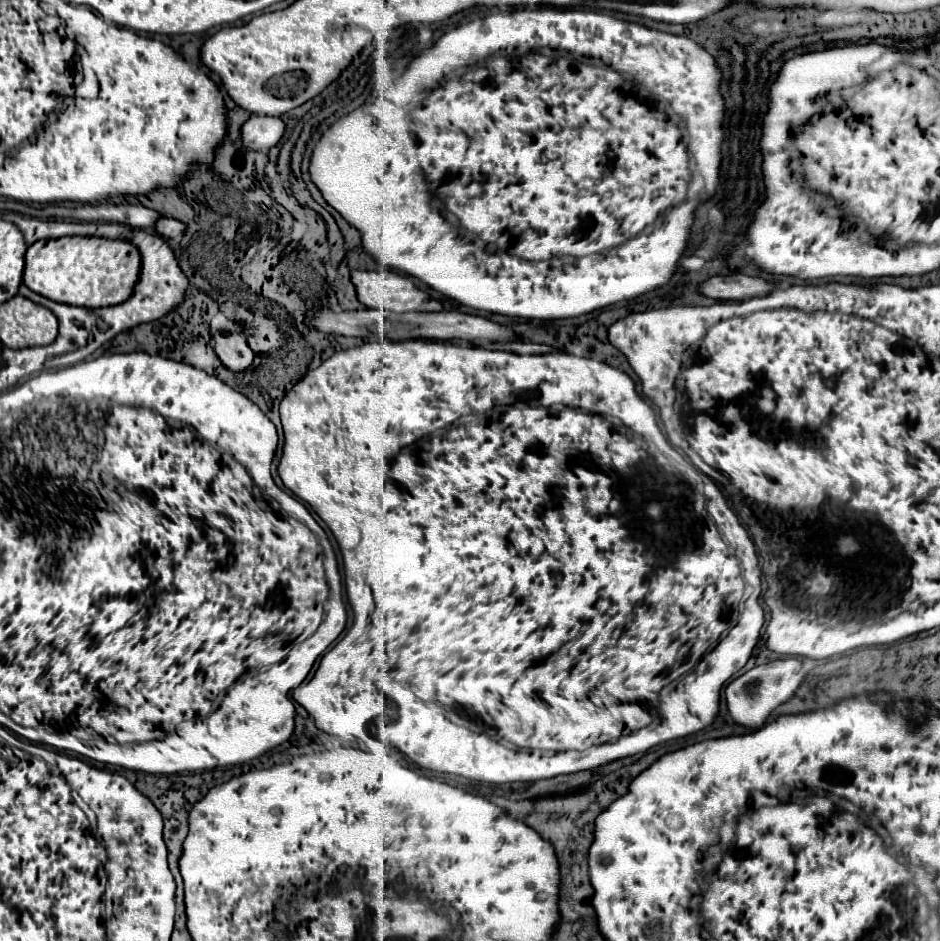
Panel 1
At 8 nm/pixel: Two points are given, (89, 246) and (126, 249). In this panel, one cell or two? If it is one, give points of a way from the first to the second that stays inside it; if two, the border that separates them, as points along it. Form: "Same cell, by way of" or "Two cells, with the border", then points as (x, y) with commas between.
Same cell, by way of (94, 243)

